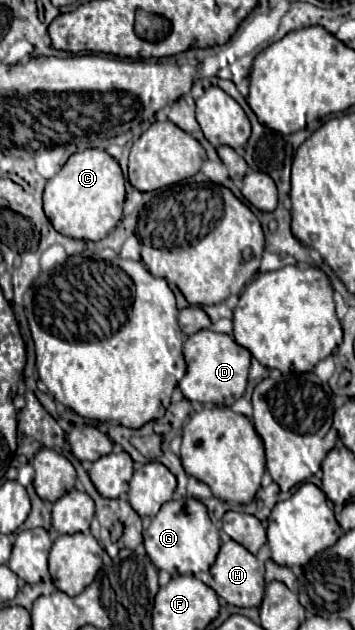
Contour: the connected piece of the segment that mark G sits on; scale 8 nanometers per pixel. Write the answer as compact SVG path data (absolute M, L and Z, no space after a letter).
M180 498L166 502L144 530L144 546L150 560L170 574L208 574L220 550L220 532L210 522L206 506L196 498Z

